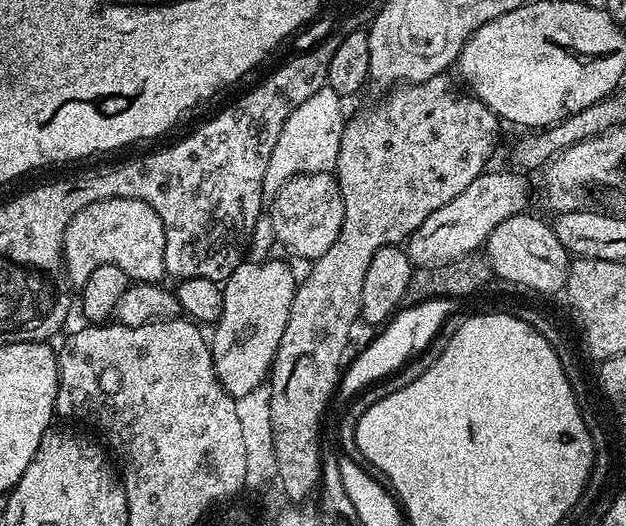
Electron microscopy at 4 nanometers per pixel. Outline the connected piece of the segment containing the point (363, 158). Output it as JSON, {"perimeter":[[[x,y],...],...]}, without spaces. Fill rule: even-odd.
{"perimeter":[[[443,74],[419,84],[395,87],[387,95],[391,95],[387,100],[345,121],[336,169],[344,202],[344,222],[336,242],[332,242],[330,249],[309,265],[310,273],[303,280],[301,277],[294,289],[288,326],[284,326],[284,338],[280,338],[272,375],[268,380],[275,460],[284,484],[290,484],[290,492],[294,492],[294,502],[305,501],[314,483],[320,480],[318,431],[322,428],[322,415],[338,391],[338,381],[344,371],[342,355],[350,344],[350,331],[354,323],[359,323],[362,314],[360,294],[364,290],[364,274],[368,274],[372,254],[389,244],[401,245],[409,241],[424,218],[440,210],[440,206],[452,202],[460,190],[472,186],[475,178],[487,171],[489,164],[486,163],[498,144],[500,118],[477,96],[458,92],[457,86],[448,77]]]}

